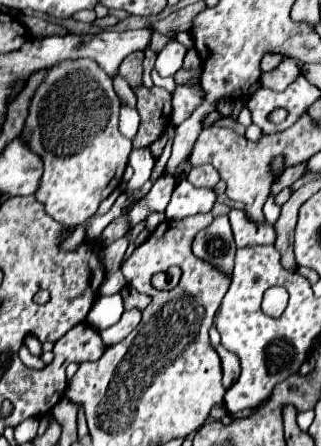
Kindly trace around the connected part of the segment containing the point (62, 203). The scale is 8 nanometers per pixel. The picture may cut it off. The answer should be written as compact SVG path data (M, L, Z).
M77 59L63 61L51 67L31 97L29 115L25 121L23 137L29 149L33 149L43 161L43 177L35 191L39 203L45 205L45 213L55 221L65 223L69 227L77 227L95 215L101 201L109 197L123 179L123 171L127 167L127 157L131 153L131 141L125 139L117 129L119 119L119 97L113 89L113 79L93 61L93 59Z

